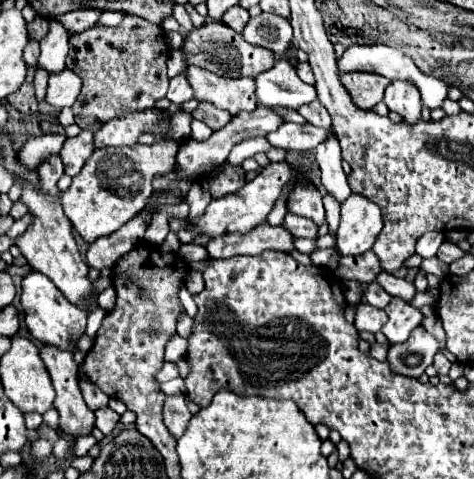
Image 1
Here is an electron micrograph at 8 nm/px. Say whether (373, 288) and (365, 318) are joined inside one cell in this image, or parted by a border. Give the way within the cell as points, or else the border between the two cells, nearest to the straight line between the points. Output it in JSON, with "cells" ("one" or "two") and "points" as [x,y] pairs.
{"cells":"two","points":[[364,302],[369,303],[370,305],[377,307],[378,309],[384,310]]}

